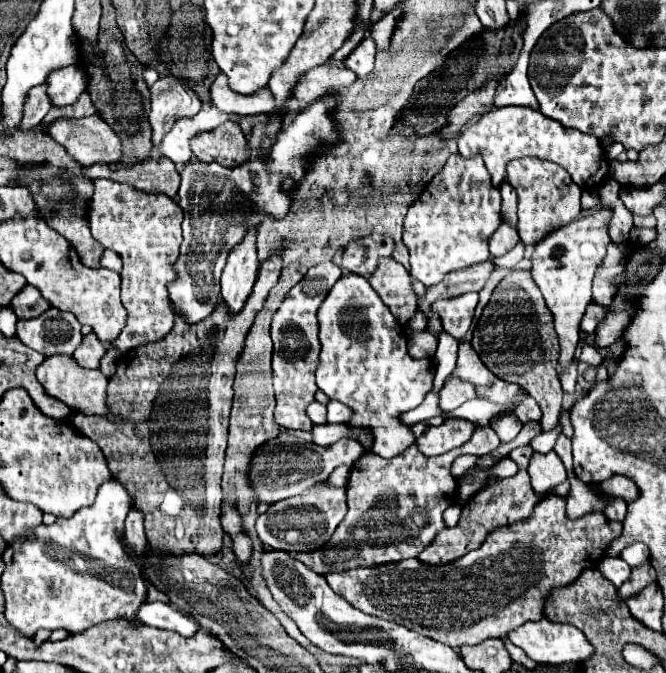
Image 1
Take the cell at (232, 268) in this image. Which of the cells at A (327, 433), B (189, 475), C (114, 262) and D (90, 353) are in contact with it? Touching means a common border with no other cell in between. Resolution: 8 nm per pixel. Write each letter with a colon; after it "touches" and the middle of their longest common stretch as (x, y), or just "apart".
A: apart
B: touches (246, 300)
C: apart
D: apart

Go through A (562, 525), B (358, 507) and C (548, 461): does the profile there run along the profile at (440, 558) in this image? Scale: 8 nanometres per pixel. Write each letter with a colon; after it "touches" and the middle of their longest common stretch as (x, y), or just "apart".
A: touches (482, 542)
B: touches (431, 542)
C: touches (531, 484)

